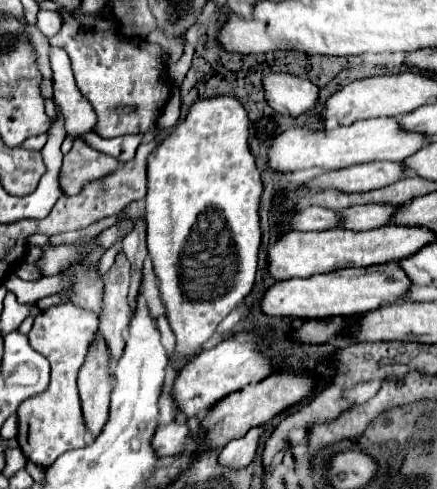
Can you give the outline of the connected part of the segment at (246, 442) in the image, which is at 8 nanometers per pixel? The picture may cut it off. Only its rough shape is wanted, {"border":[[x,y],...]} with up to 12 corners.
{"border":[[253,427],[243,437],[221,449],[217,463],[243,469],[255,457],[263,427]]}

